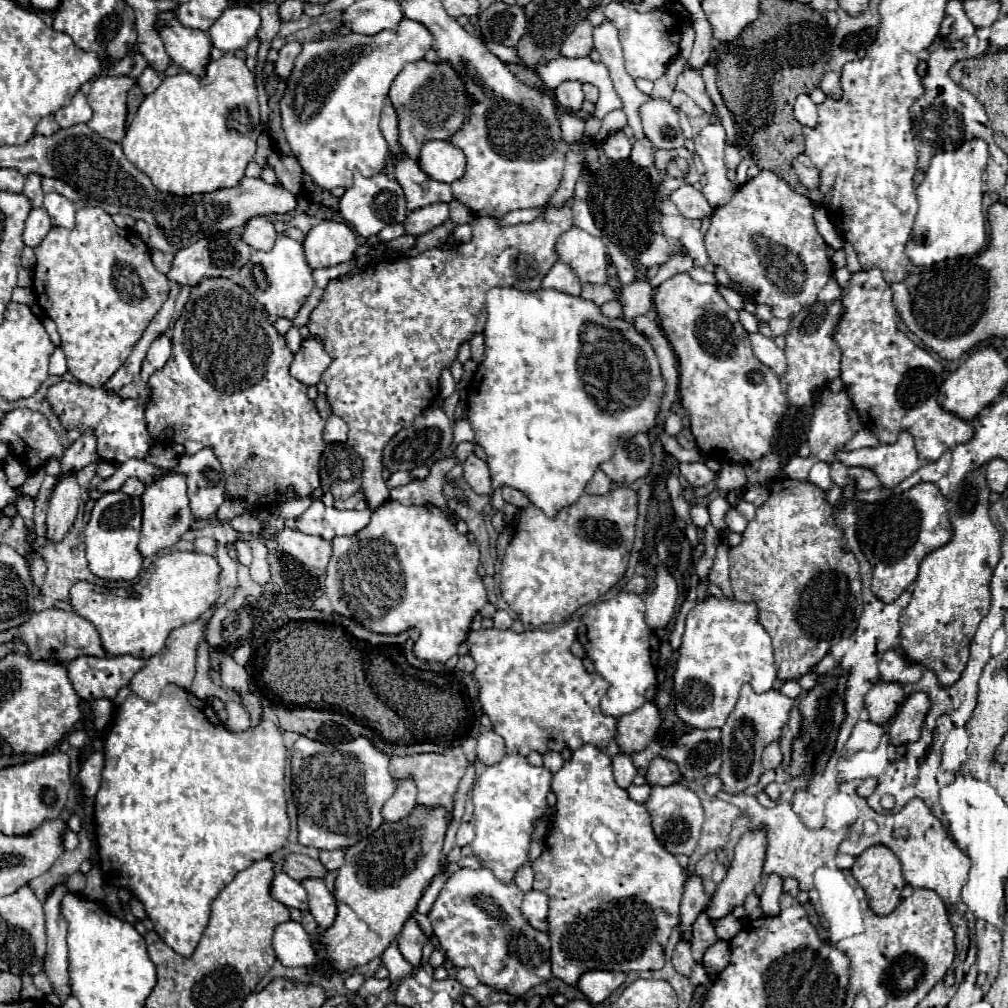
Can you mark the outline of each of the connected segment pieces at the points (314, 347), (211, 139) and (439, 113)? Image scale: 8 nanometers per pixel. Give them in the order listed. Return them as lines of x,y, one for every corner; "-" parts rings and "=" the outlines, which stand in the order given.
308,336
302,340
300,350
294,354
290,374
306,386
316,386
328,364
330,356
324,348
324,342
318,336
=
224,54
222,58
208,62
204,76
194,76
190,72
166,76
156,92
146,96
140,104
122,148
126,158
144,170
160,192
190,196
236,186
244,178
248,162
254,158
260,132
262,128
254,74
248,70
246,60
234,54
=
418,60
402,68
390,86
390,100
400,120
400,146
414,160
418,160
420,146
424,142
448,140
462,126
472,106
472,100
464,94
464,84
458,74
448,64
430,64
426,60

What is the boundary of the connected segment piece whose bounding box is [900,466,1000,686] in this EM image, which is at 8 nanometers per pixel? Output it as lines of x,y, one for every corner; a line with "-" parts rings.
980,466
956,486
950,500
954,536
920,562
912,600
900,616
900,646
904,654
934,670
944,686
952,686
962,676
970,658
970,642
990,610
990,578
1000,560
1000,532
992,524
988,508
990,488
986,482
986,466

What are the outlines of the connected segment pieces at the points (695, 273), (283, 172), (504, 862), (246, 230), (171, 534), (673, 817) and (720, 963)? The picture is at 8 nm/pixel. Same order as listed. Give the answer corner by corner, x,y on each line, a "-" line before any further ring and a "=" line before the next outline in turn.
692,268
692,270
690,270
690,276
692,276
696,282
708,282
708,284
712,284
712,286
718,286
716,276
712,278
712,274
706,272
704,268
=
272,152
270,164
272,164
272,168
274,168
274,172
276,172
280,184
282,184
286,190
290,190
292,194
298,194
300,188
302,188
302,184
300,184
302,168
300,168
298,160
292,158
292,156
282,156
282,154
278,154
278,152
=
520,754
504,756
502,762
488,766
474,782
472,802
474,802
474,822
476,838
472,842
474,854
486,862
486,868
510,882
514,872
528,860
530,832
534,820
542,818
546,812
546,796
550,792
552,774
544,766
528,766
526,758
=
262,216
250,218
242,228
242,240
254,250
270,250
274,246
276,236
278,234
276,234
272,222
268,222
=
166,472
162,478
146,486
142,494
142,508
144,508
142,512
144,518
142,518
142,532
140,532
140,544
138,544
138,552
142,554
142,558
148,558
164,548
174,546
194,520
190,514
188,496
186,496
186,480
182,474
174,474
174,472
=
680,782
670,784
670,786
656,784
656,786
652,786
650,796
644,802
644,806
652,816
652,828
654,828
658,842
676,856
678,854
692,856
692,852
698,844
698,838
700,838
700,828
702,828
702,820
704,820
704,810
702,810
702,802
700,802
698,794
=
718,940
714,946
710,946
704,954
704,968
710,976
720,974
730,962
730,948
726,940

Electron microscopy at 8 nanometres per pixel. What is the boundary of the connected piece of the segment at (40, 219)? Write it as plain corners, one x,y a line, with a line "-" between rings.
34,208
26,220
24,244
30,248
36,248
50,230
52,230
52,222
48,218
48,212
44,208

